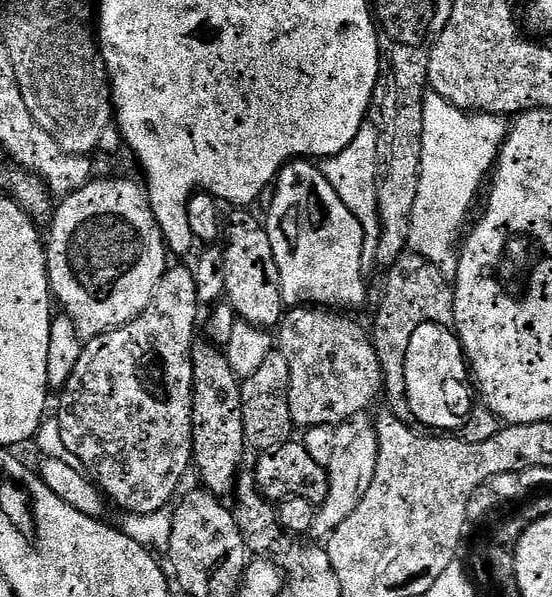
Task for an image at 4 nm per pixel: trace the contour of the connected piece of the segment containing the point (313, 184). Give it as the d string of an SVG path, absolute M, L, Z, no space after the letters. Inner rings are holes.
M307 158L292 160L283 165L273 181L275 197L271 200L265 227L277 262L279 289L287 306L351 310L347 308L363 303L367 296L361 278L365 272L362 268L364 225L330 185L328 177L311 164L314 163Z

